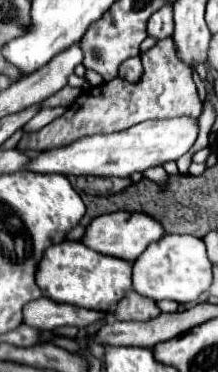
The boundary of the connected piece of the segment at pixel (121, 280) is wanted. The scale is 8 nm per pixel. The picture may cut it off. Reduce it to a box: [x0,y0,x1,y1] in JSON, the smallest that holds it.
[36,241,132,311]

